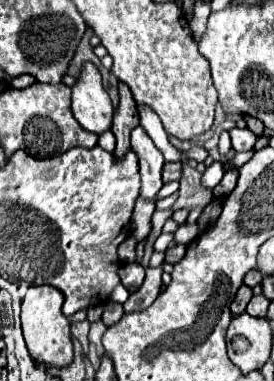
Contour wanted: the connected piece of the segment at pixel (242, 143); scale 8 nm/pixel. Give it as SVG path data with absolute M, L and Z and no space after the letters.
M233 128L229 134L231 134L231 144L233 144L235 152L249 152L249 150L253 150L253 146L257 142L257 136L247 128L245 130Z

